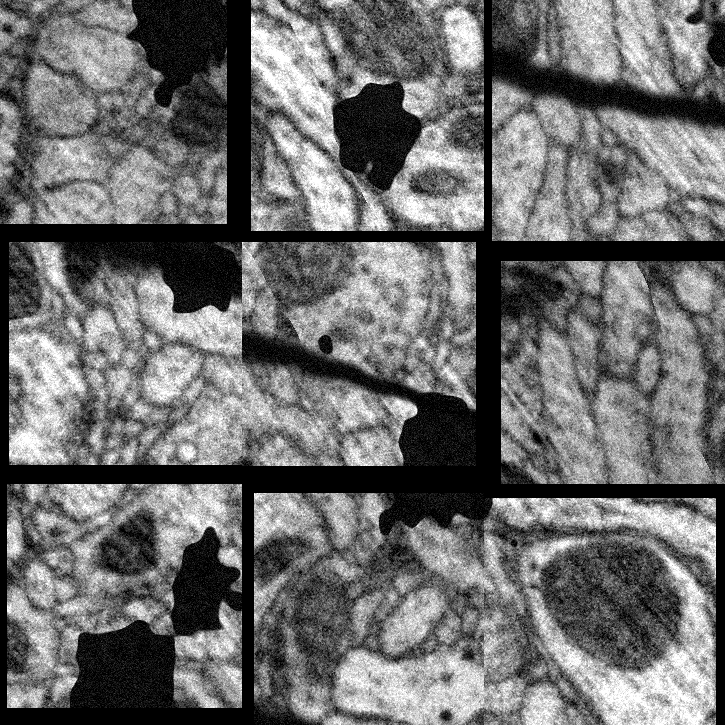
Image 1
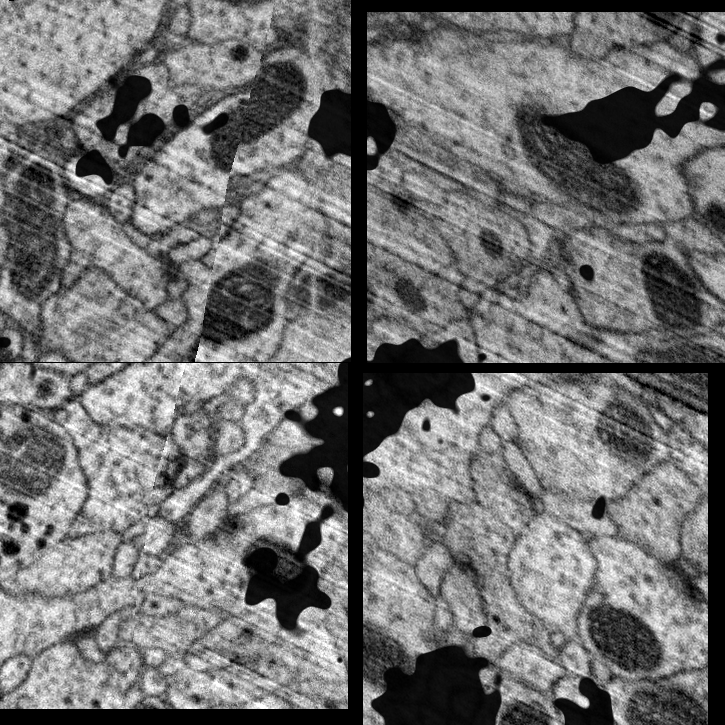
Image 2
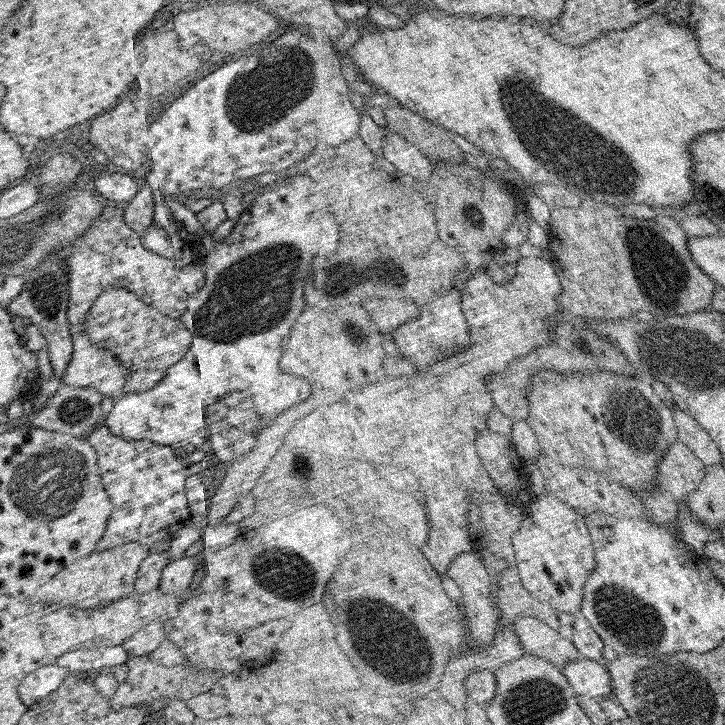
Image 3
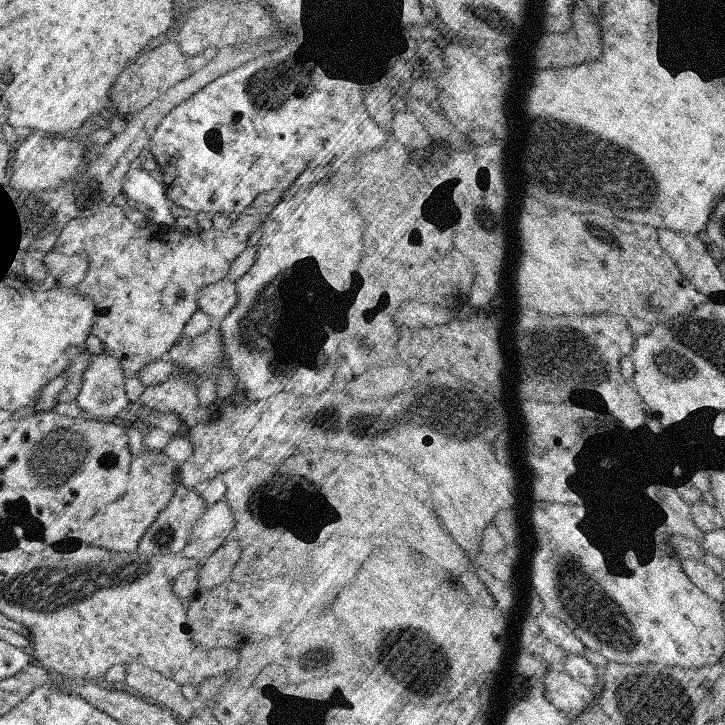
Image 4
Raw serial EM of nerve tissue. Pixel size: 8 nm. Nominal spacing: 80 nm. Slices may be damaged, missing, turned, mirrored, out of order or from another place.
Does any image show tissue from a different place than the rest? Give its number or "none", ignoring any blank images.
1

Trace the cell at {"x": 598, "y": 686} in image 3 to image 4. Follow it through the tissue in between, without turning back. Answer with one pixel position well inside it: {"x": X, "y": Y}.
{"x": 573, "y": 697}

